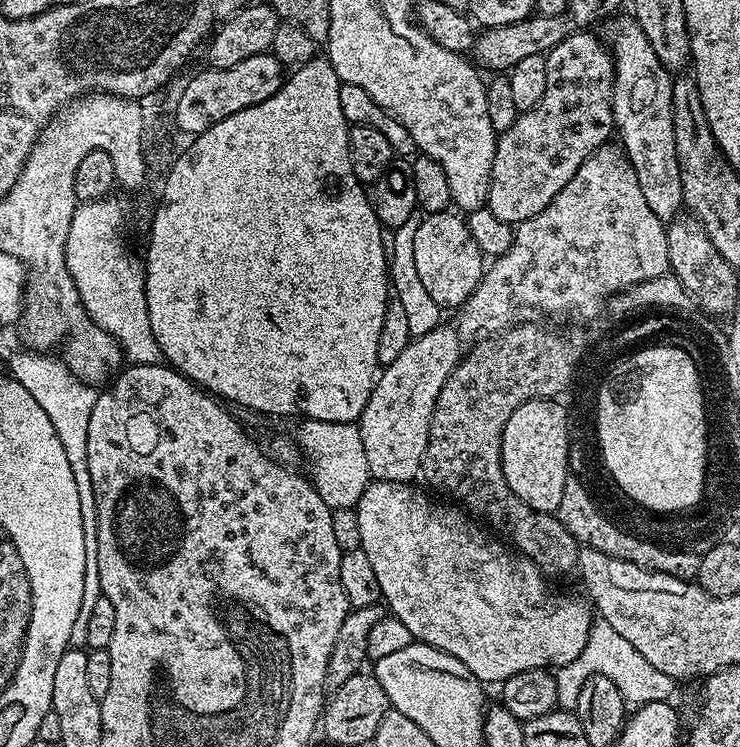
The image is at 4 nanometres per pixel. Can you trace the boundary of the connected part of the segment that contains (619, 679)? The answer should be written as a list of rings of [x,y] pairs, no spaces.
[[[599,618],[593,621],[586,649],[582,650],[582,654],[574,662],[557,669],[554,675],[558,686],[558,706],[564,710],[576,708],[582,686],[594,676],[608,677],[610,682],[622,690],[625,701],[634,706],[654,701],[669,701],[676,688],[676,682],[669,675],[655,669],[618,630],[614,630],[609,623]]]

